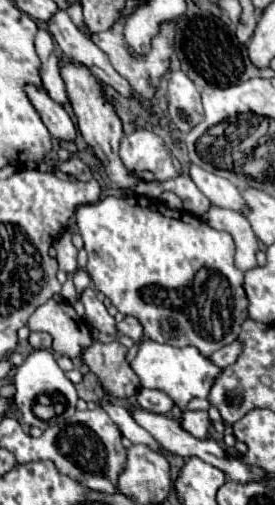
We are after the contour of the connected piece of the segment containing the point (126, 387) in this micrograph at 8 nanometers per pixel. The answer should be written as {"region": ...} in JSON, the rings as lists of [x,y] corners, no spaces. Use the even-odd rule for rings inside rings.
{"region":[[[93,344],[81,358],[115,398],[127,398],[139,390],[139,378],[127,362],[123,344]]]}

